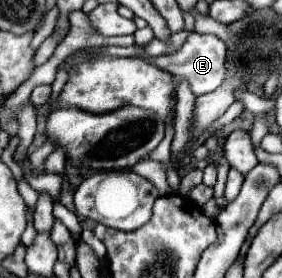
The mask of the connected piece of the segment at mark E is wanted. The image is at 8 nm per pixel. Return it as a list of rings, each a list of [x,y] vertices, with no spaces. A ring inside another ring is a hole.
[[[191,32],[179,52],[169,54],[169,56],[139,56],[139,58],[149,62],[149,64],[159,66],[163,72],[169,72],[173,76],[185,78],[195,96],[213,92],[225,80],[225,44],[215,34]]]

